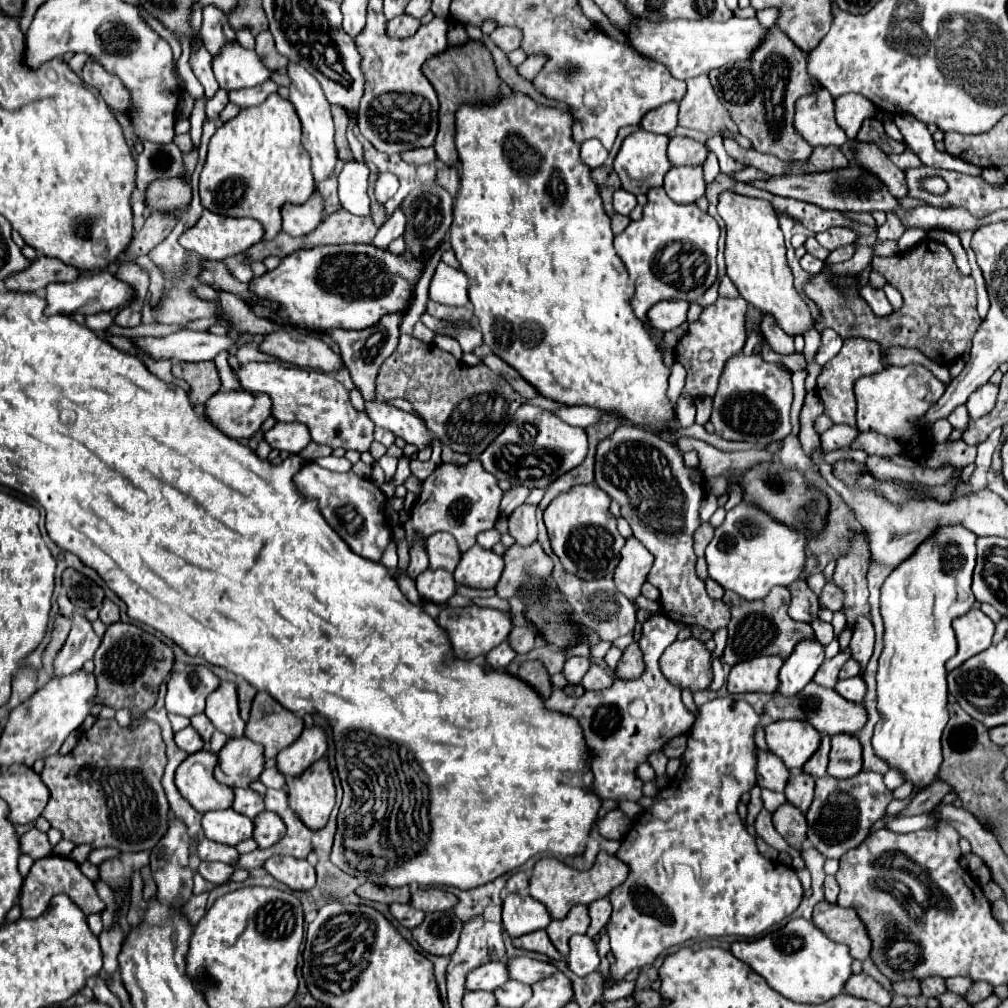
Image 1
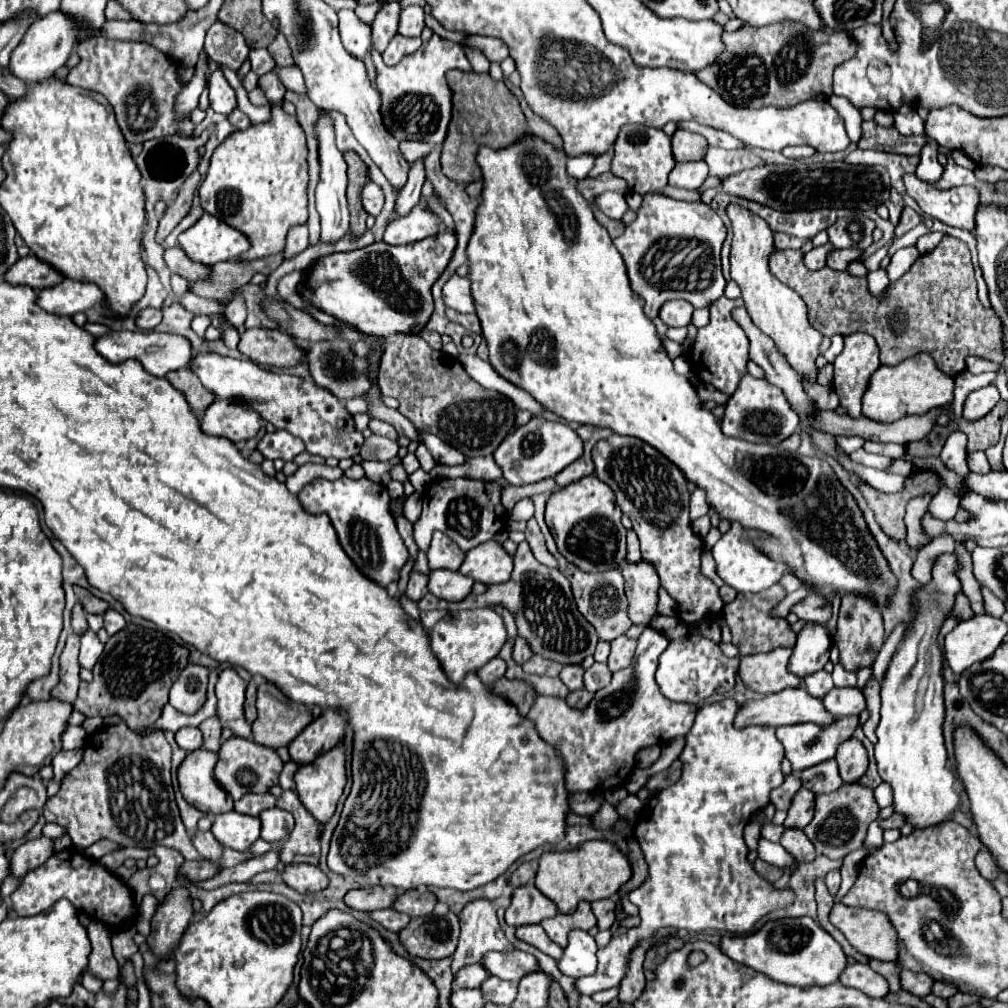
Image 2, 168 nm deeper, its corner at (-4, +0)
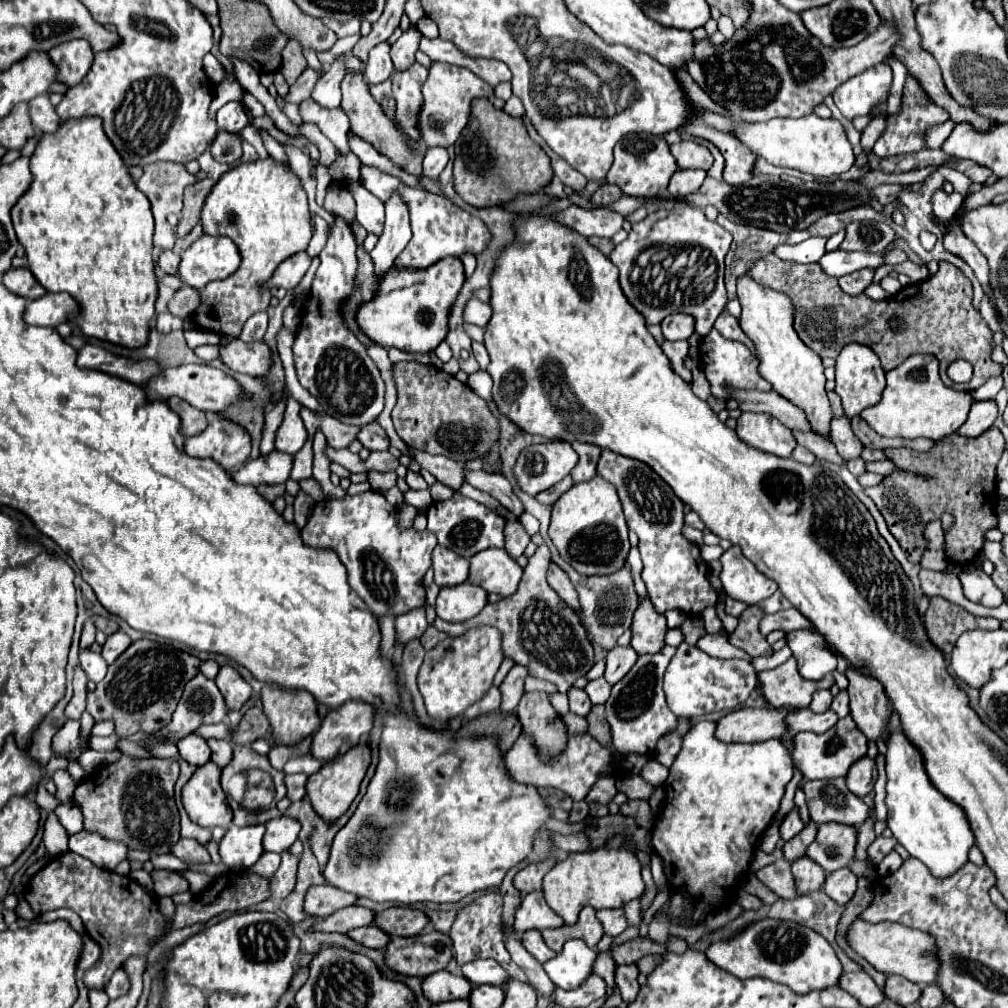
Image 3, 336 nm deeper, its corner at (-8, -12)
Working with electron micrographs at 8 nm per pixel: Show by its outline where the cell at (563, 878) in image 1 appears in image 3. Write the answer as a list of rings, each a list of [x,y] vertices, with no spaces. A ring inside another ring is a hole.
[[[601,847],[585,853],[569,853],[563,861],[557,861],[543,879],[547,905],[563,917],[567,925],[577,921],[577,915],[585,905],[591,905],[593,909],[615,909],[641,897],[643,891],[645,883],[641,879],[641,865],[633,853],[623,849],[615,851]]]

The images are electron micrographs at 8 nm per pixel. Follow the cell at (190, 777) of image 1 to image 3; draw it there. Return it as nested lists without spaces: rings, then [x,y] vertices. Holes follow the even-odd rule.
[[[207,761],[197,767],[191,779],[183,787],[183,807],[193,823],[201,827],[229,827],[233,821],[233,811],[225,799],[219,785],[221,769]]]

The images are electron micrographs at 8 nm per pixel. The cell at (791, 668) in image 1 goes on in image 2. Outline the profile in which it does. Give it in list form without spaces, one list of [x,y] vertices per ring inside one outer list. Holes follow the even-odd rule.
[[[807,623],[797,633],[793,655],[789,659],[789,671],[799,677],[805,677],[823,669],[823,665],[829,661],[829,649],[831,635],[825,629],[825,625]]]

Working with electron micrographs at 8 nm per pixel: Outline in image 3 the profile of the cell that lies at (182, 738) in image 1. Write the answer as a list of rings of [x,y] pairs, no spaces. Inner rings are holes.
[[[187,735],[187,737],[183,737],[177,743],[177,747],[179,747],[181,759],[185,759],[191,765],[203,765],[203,763],[209,761],[209,755],[211,755],[209,745],[199,735]]]

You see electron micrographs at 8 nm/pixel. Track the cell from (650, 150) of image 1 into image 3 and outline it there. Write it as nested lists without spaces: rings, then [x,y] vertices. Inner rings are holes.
[[[629,133],[615,145],[615,161],[607,173],[607,183],[617,185],[625,195],[655,197],[667,193],[669,179],[675,171],[675,157],[669,153],[669,145],[663,137],[651,133]]]

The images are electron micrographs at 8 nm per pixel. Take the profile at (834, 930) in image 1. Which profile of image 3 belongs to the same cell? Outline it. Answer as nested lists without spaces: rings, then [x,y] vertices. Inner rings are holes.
[[[855,919],[847,931],[847,943],[853,951],[857,951],[865,961],[869,961],[877,971],[885,975],[901,975],[913,983],[927,985],[935,981],[937,975],[937,959],[935,959],[935,943],[933,937],[915,931],[911,927],[899,923],[867,923]]]

